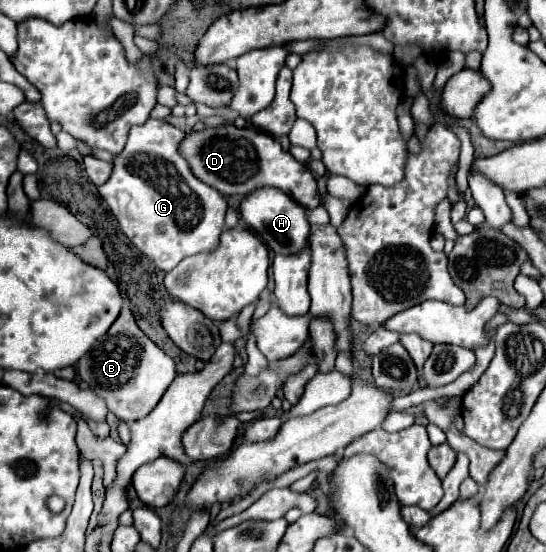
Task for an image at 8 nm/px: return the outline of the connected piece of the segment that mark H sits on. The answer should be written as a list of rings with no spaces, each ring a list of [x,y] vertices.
[[[258,189],[256,193],[246,195],[240,205],[240,215],[248,227],[258,231],[262,241],[278,255],[296,255],[308,247],[310,223],[306,219],[306,209],[278,189]]]

